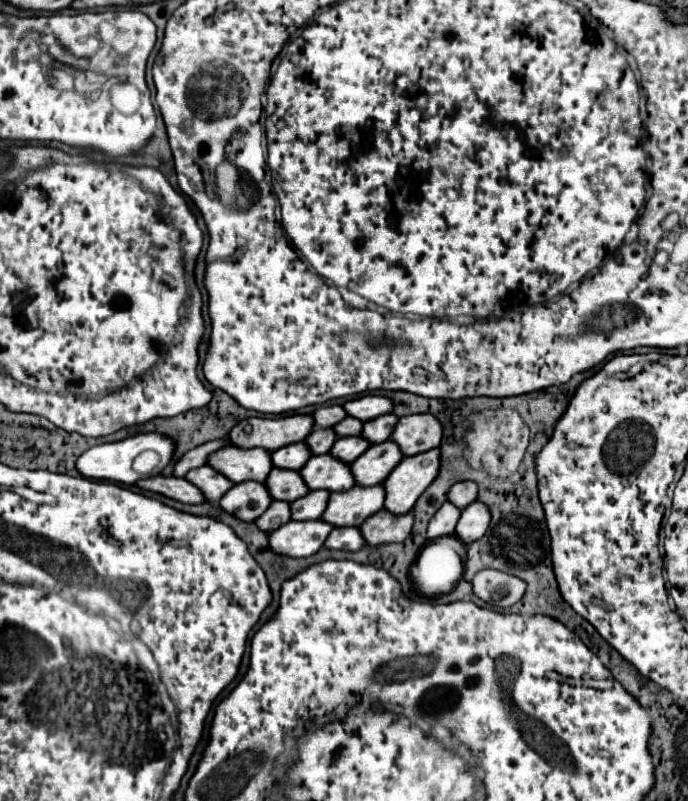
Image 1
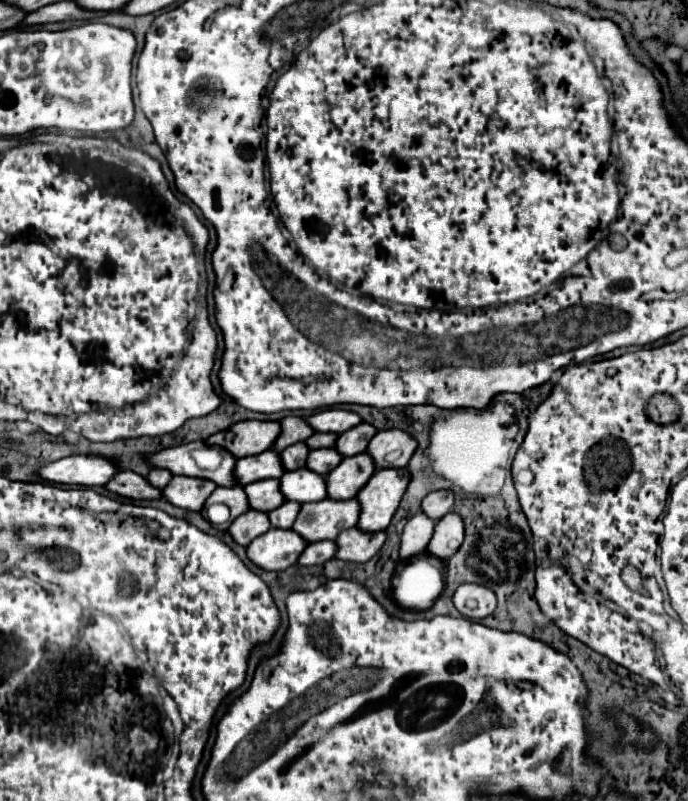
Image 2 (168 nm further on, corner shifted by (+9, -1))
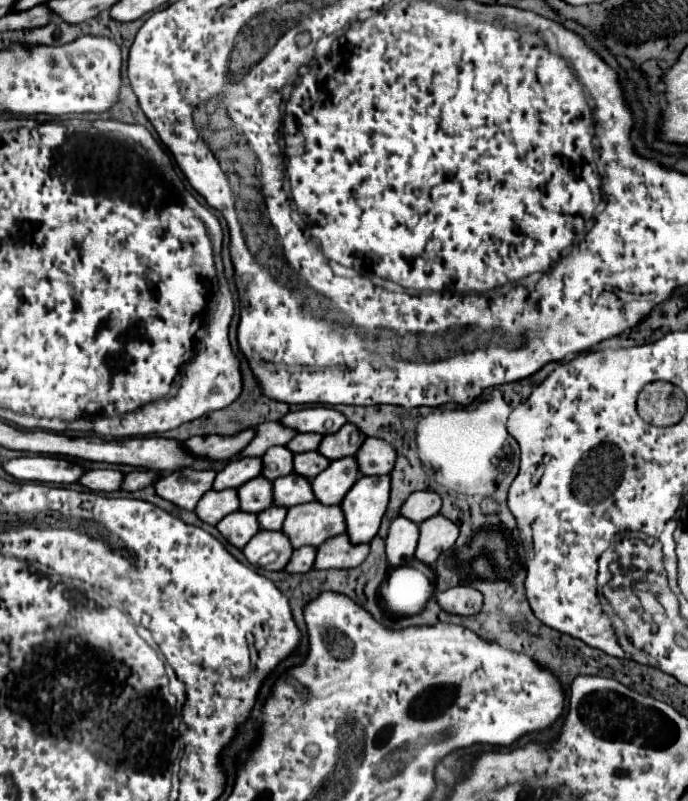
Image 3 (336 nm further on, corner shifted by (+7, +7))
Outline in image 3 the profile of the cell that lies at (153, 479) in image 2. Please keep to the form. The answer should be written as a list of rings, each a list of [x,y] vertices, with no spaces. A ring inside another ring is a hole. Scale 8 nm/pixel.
[[[135,470],[135,472],[131,472],[131,474],[127,474],[127,478],[125,478],[125,486],[123,486],[123,490],[127,490],[127,492],[135,492],[135,490],[143,490],[143,488],[147,488],[149,484],[155,484],[159,480],[159,474],[157,472],[151,472],[151,470],[147,470],[147,472],[141,472],[141,470]]]

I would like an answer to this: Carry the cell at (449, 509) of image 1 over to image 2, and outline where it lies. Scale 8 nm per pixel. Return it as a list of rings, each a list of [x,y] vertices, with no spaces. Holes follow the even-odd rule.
[[[423,512],[411,516],[401,532],[399,556],[403,560],[407,560],[407,558],[413,558],[413,556],[425,552],[425,546],[431,538],[433,528],[435,528],[435,522],[431,522],[431,518],[427,518]]]

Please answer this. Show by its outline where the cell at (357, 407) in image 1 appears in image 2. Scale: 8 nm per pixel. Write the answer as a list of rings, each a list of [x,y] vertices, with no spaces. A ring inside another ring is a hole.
[[[331,408],[323,410],[311,416],[303,418],[315,432],[333,432],[333,434],[343,434],[349,428],[359,424],[359,416],[355,412],[347,412],[341,408]]]

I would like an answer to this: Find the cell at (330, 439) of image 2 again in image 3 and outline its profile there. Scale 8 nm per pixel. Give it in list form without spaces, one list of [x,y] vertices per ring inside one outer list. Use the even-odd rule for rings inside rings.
[[[297,434],[287,446],[289,446],[289,450],[293,450],[295,454],[299,454],[299,452],[317,450],[317,446],[321,444],[321,440],[323,440],[321,434]]]

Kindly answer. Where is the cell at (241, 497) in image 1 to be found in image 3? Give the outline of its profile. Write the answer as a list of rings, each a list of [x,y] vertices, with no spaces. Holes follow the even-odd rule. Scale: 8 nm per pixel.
[[[235,488],[227,490],[209,490],[205,496],[199,500],[195,512],[197,516],[207,522],[207,524],[219,524],[227,514],[239,510],[239,498]]]

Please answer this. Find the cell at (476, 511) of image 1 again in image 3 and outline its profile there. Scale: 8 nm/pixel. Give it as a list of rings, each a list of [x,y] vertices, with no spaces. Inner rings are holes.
[[[443,514],[429,518],[429,522],[421,522],[419,530],[421,536],[415,558],[423,564],[433,564],[445,550],[449,550],[455,544],[459,536],[459,528],[455,526],[455,522],[445,518]]]

